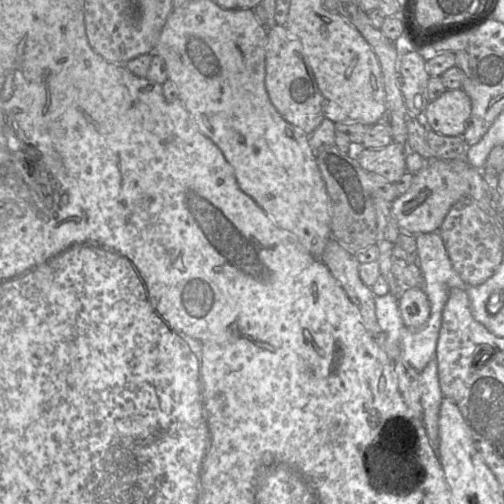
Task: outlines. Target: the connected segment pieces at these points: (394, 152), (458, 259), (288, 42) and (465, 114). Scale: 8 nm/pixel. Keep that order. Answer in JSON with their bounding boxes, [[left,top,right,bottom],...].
[[355,141,407,183],[438,197,503,285],[265,23,325,135],[423,88,470,136]]

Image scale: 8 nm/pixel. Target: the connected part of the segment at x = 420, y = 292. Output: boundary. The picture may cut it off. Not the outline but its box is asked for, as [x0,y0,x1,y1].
[398,287,431,328]

